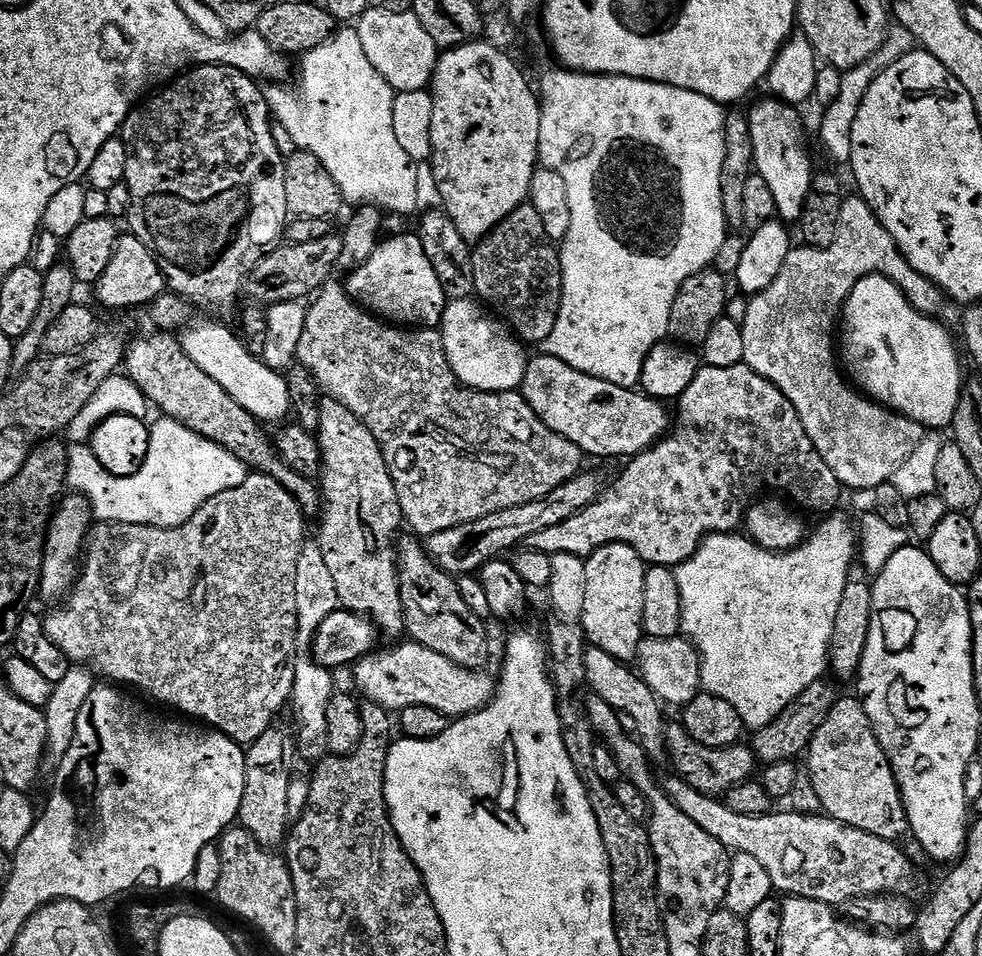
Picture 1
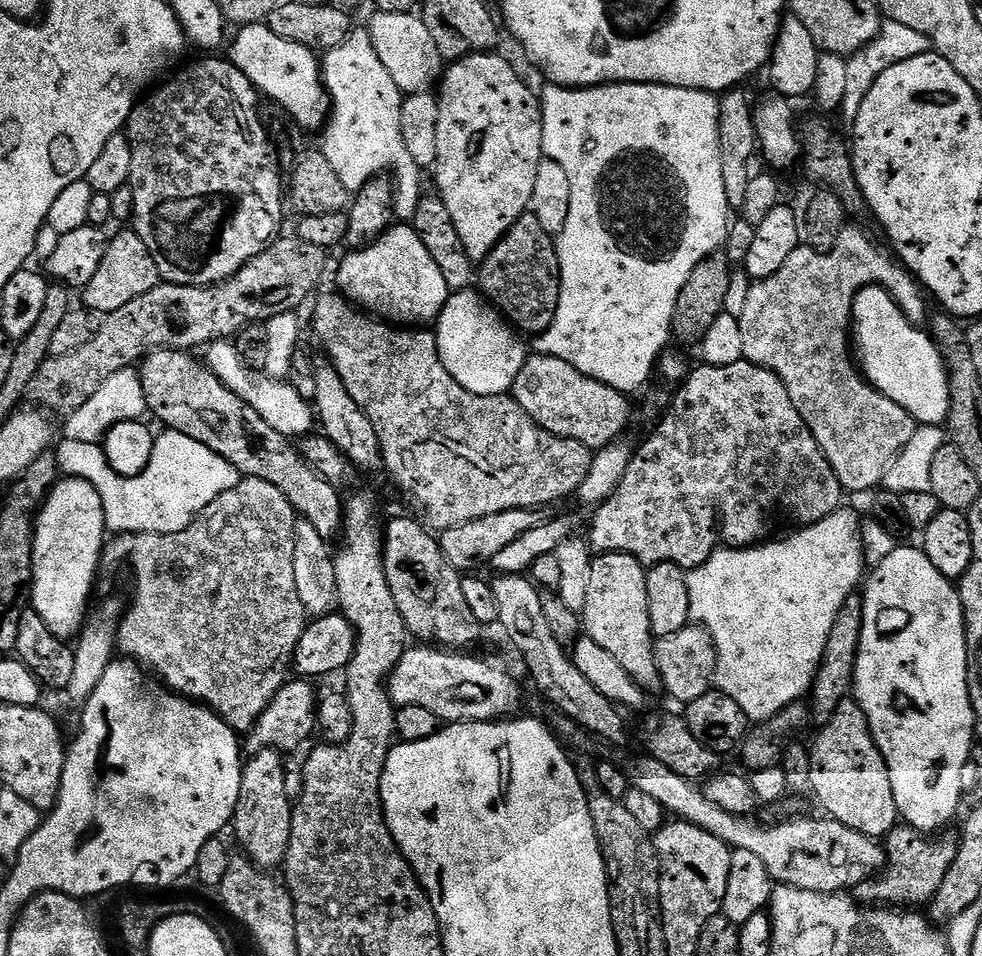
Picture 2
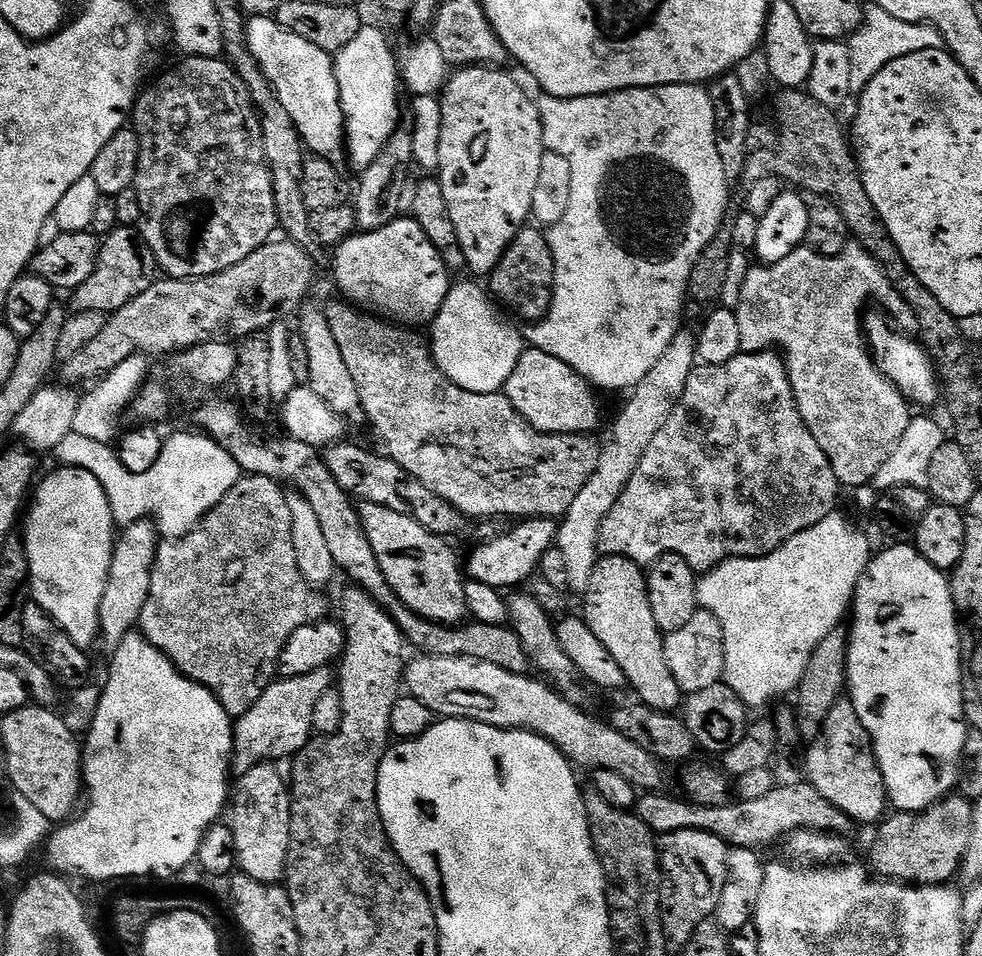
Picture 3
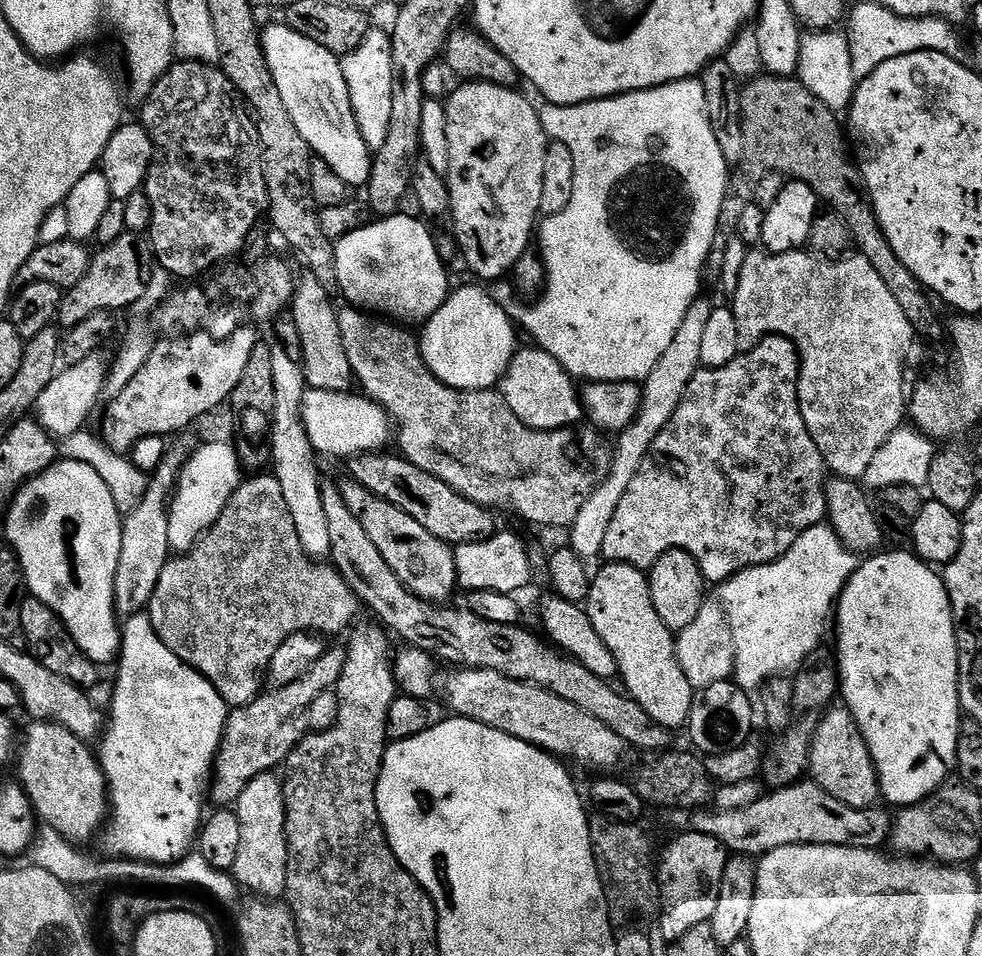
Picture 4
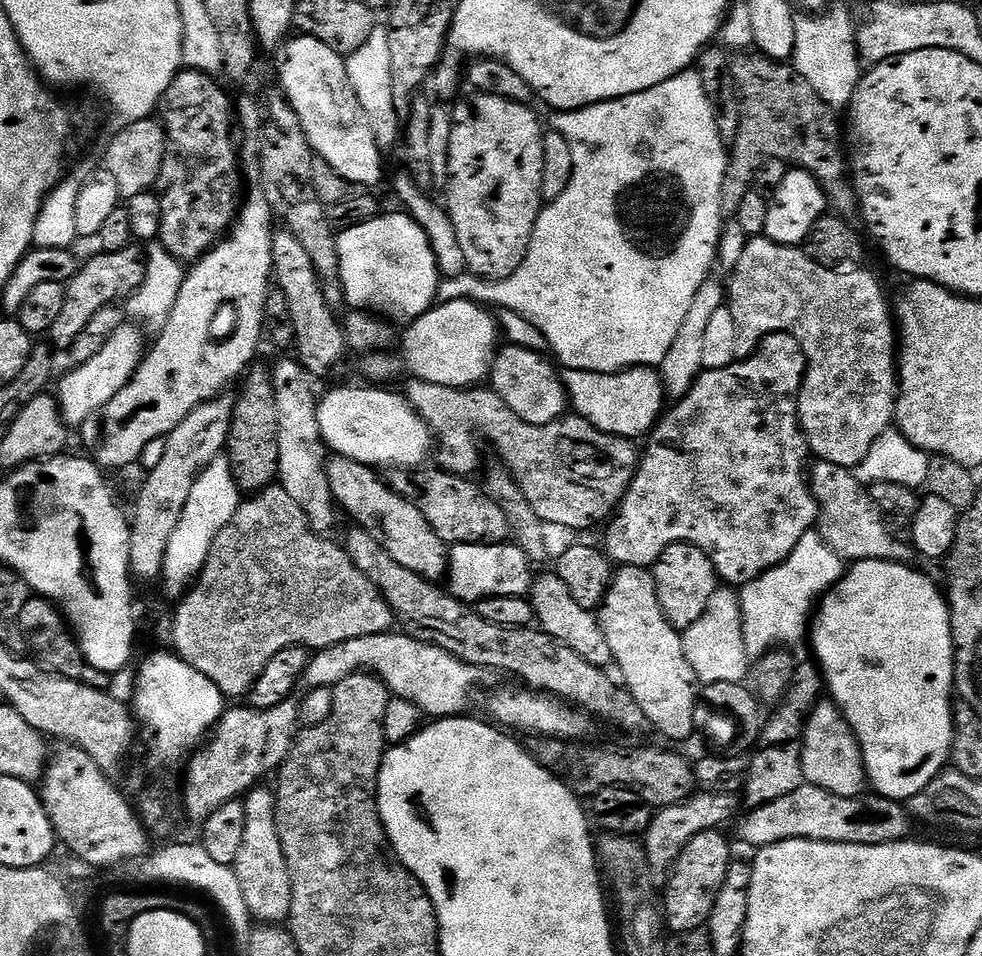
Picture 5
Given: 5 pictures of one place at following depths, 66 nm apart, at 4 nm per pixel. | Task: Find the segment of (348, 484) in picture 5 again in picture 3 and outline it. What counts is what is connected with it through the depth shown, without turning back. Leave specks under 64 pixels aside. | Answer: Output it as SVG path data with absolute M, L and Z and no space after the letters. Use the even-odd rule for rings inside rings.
M369 500L363 501L358 508L360 521L370 538L374 558L382 566L382 574L391 586L392 593L414 614L436 624L459 626L468 616L466 606L465 573L462 560L456 557L449 541L426 530L413 516L398 510L386 510Z

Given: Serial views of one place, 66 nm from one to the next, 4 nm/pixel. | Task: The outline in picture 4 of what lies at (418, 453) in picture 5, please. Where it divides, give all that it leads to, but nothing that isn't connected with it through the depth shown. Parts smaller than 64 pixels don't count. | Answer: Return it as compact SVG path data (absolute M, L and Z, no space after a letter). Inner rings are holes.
M308 388L304 394L304 405L300 408L300 418L317 453L328 456L351 458L366 452L387 449L388 439L393 439L394 428L390 417L380 404L375 404L363 394L352 396L348 392L327 392Z

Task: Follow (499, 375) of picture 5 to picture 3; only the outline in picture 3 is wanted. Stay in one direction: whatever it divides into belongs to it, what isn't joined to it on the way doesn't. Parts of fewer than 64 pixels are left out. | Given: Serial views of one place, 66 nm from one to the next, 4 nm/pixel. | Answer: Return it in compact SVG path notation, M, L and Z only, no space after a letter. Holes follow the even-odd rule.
M525 347L522 358L518 358L518 366L514 366L514 374L510 374L502 391L510 398L514 410L518 410L521 418L540 432L592 434L600 424L600 400L596 397L599 396L597 389L593 388L587 380L582 379L570 366L566 366L562 358L554 358L537 348Z

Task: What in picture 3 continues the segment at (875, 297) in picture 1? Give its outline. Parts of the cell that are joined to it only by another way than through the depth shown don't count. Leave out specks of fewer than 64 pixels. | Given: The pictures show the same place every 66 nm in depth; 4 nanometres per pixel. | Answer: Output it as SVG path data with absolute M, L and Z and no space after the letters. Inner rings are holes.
M869 311L863 317L863 321L868 347L872 353L872 359L876 361L877 368L903 394L909 405L921 404L924 407L921 409L928 410L936 399L938 401L941 399L942 388L936 379L936 370L932 367L932 361L928 359L927 352L911 335L893 327L887 315L879 311L871 312Z

